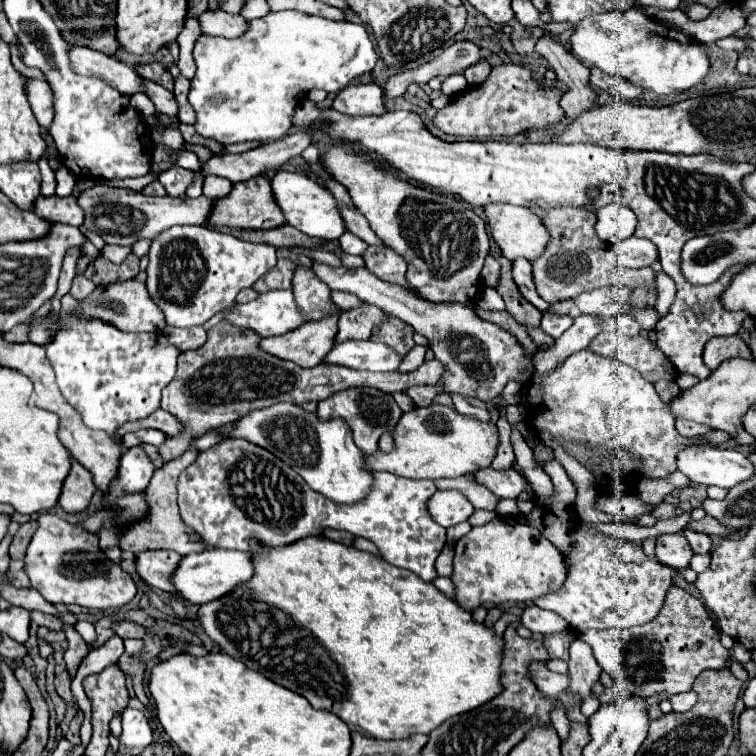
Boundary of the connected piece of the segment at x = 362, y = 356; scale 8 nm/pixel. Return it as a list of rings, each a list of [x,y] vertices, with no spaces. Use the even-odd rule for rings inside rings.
[[[344,341],[332,345],[324,357],[328,365],[344,365],[360,371],[396,371],[402,363],[398,353],[374,341]]]

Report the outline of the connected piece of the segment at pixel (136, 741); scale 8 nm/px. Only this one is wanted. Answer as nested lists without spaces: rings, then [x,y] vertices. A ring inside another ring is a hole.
[[[126,707],[122,713],[122,735],[120,743],[124,743],[130,749],[142,751],[152,743],[152,729],[148,719],[144,717],[144,711]]]

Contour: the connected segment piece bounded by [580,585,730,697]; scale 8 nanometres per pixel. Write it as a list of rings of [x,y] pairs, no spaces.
[[[676,585],[668,591],[660,615],[650,623],[630,629],[584,631],[580,637],[592,647],[598,665],[608,671],[618,685],[628,693],[640,693],[642,697],[662,691],[668,695],[690,691],[700,671],[726,667],[730,655],[730,651],[720,643],[720,635],[704,605]]]

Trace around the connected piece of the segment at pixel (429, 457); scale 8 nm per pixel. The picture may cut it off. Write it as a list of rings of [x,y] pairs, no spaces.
[[[432,403],[430,407],[416,407],[404,413],[394,429],[394,449],[388,453],[364,453],[364,467],[374,471],[388,471],[406,479],[448,479],[470,475],[492,463],[498,449],[498,429],[488,421],[476,421],[460,415],[452,407]]]

